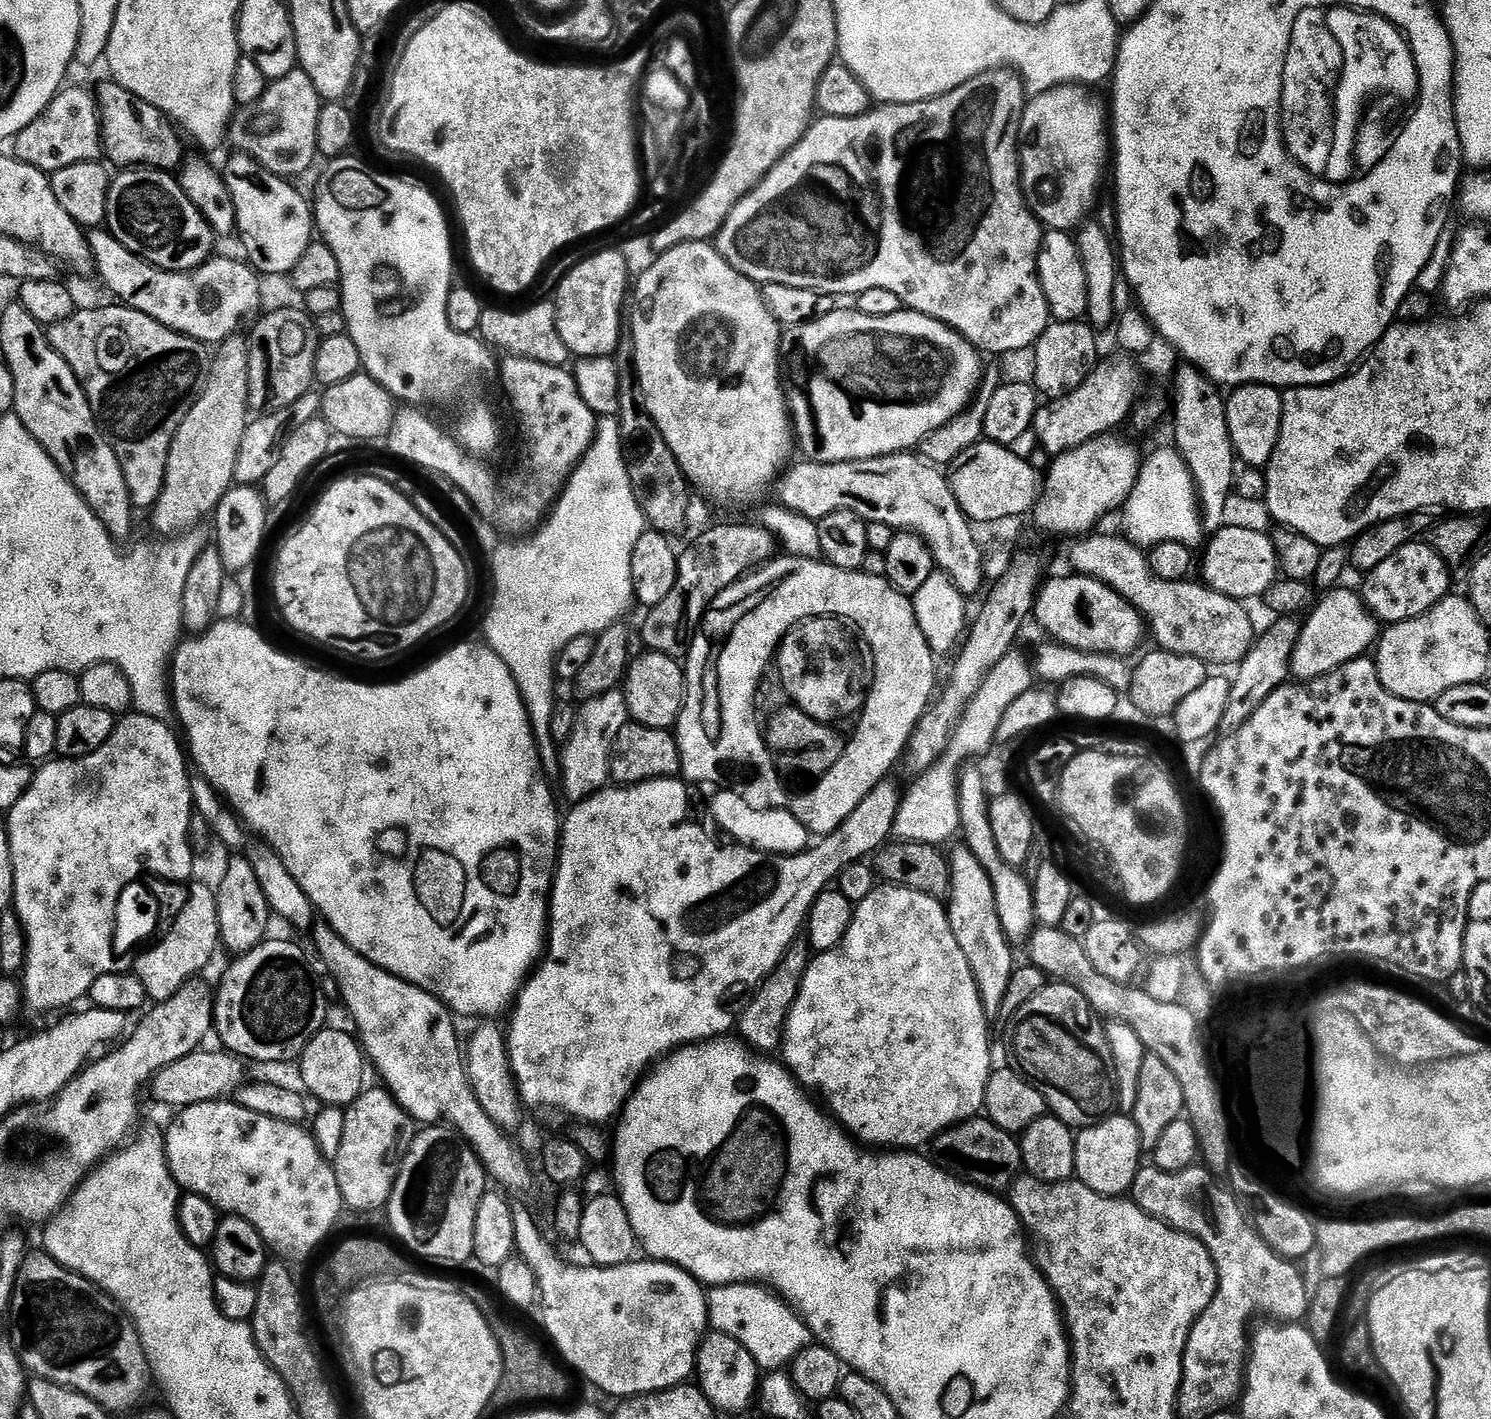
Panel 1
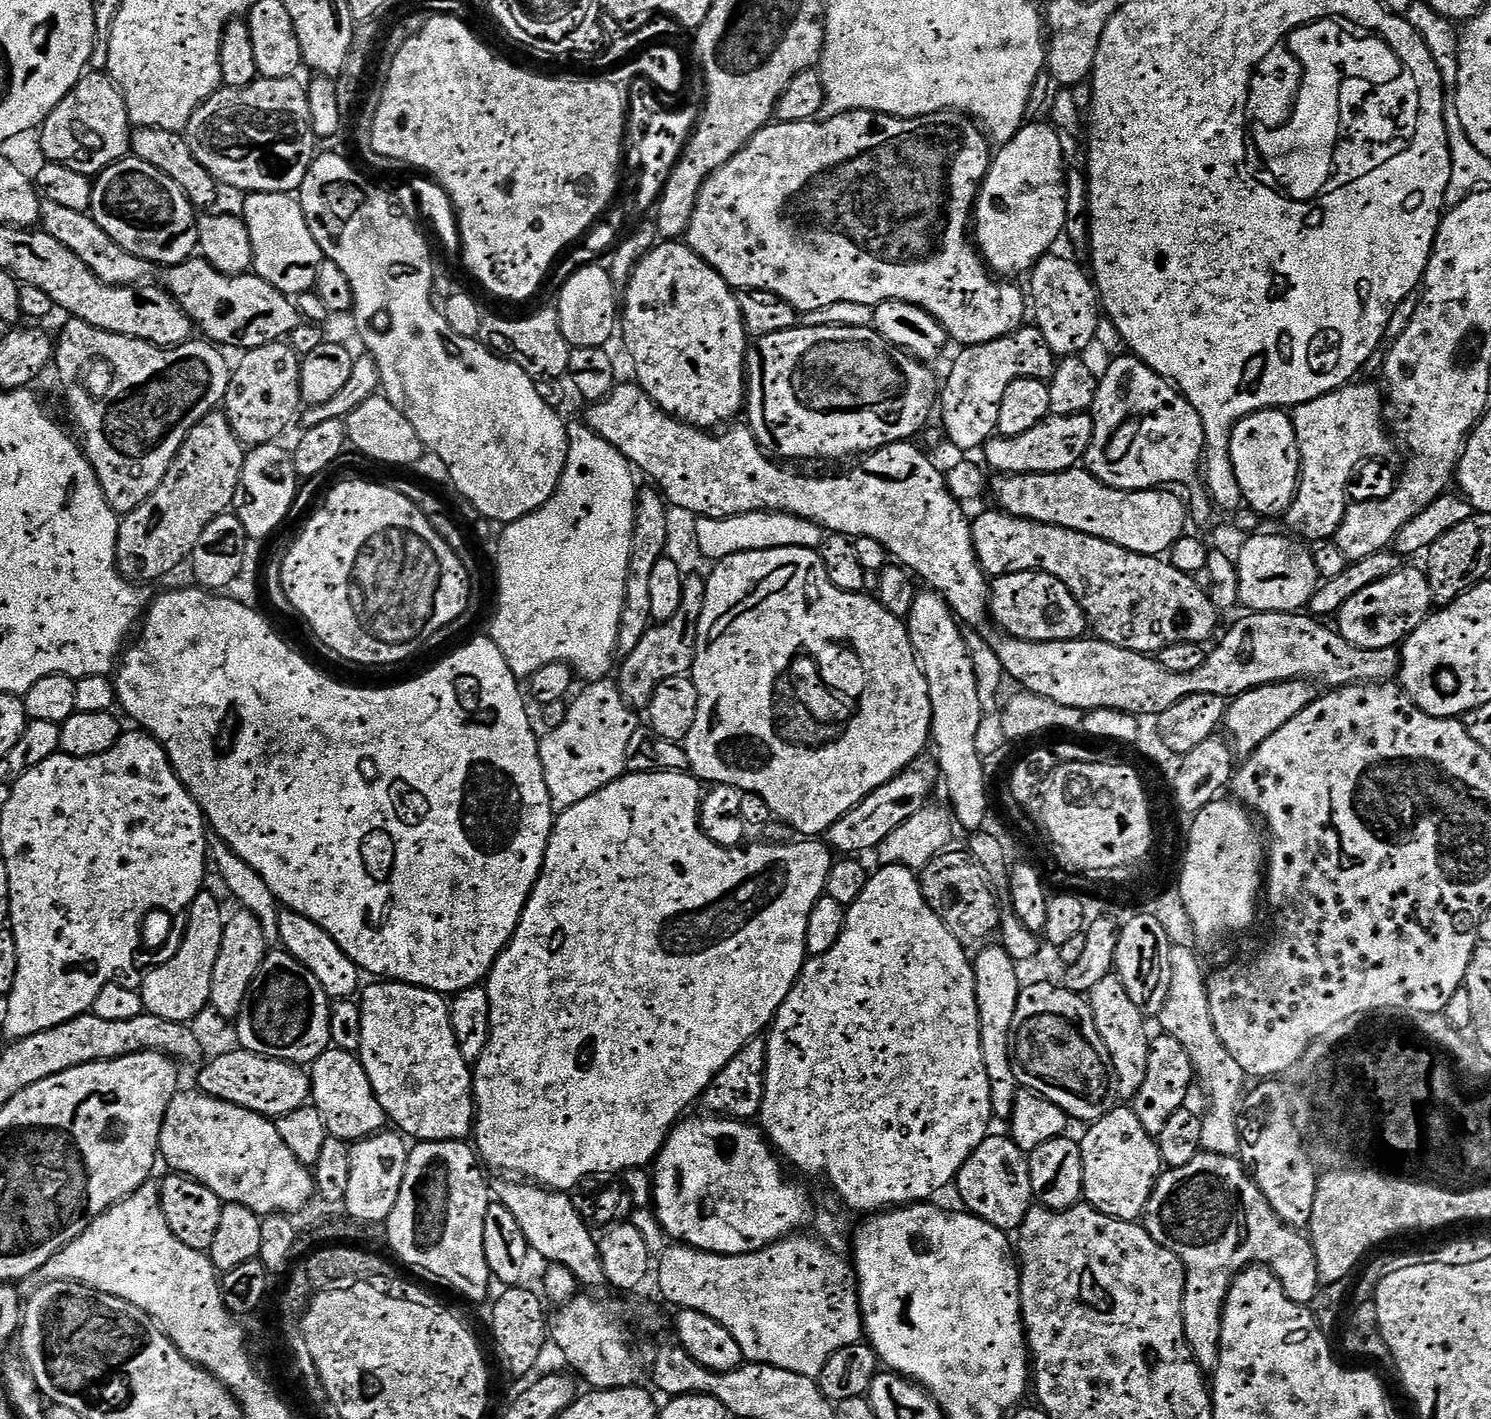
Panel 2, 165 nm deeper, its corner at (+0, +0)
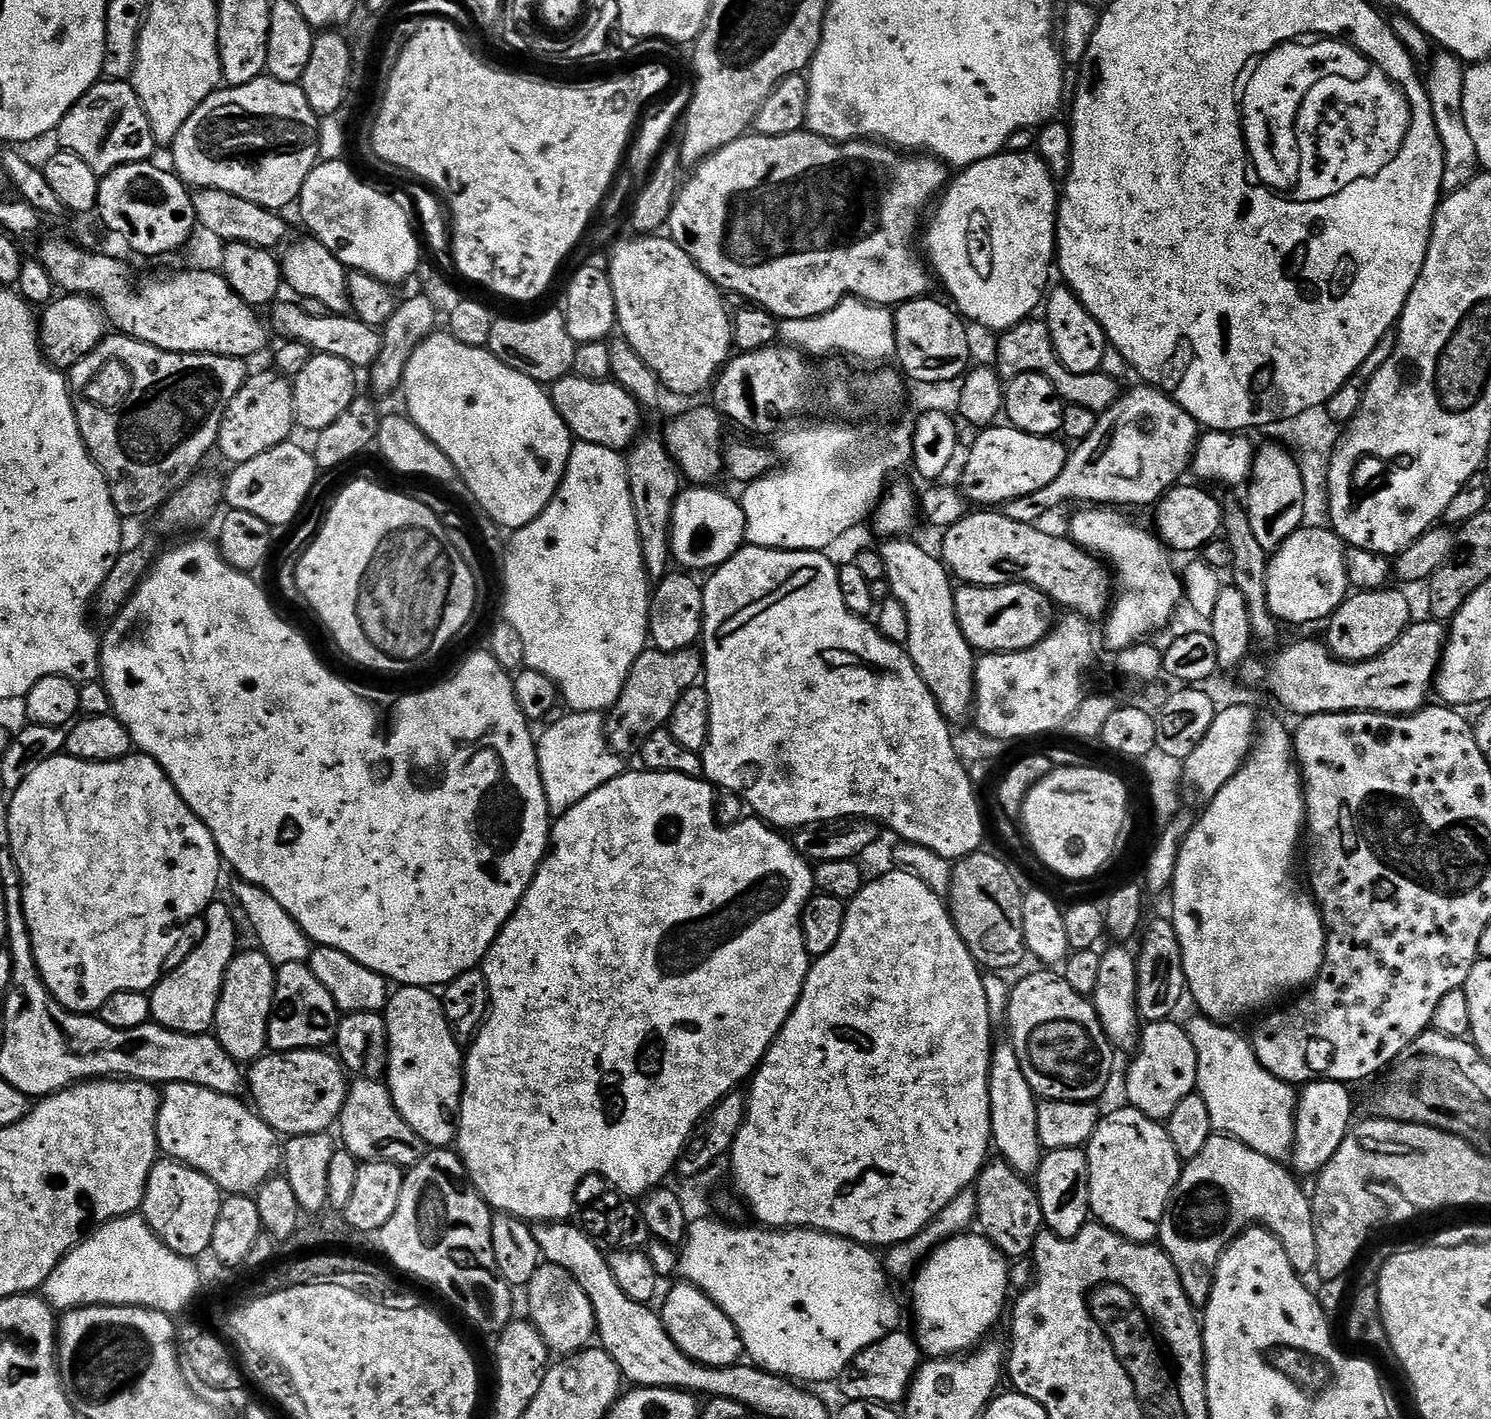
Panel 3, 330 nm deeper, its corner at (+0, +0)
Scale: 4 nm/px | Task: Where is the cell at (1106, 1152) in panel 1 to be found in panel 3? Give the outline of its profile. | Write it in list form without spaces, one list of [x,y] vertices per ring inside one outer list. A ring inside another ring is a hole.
[[[1131,1106],[1101,1119],[1086,1145],[1088,1207],[1104,1227],[1136,1244],[1151,1244],[1159,1237],[1164,1212],[1180,1181],[1182,1161],[1170,1142],[1167,1127]]]

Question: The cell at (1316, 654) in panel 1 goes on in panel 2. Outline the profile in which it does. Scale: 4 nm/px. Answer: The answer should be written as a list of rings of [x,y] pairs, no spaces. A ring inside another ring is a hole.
[[[1283,680],[1280,684],[1267,684],[1261,688],[1252,688],[1249,692],[1244,692],[1235,697],[1227,705],[1223,727],[1228,728],[1231,747],[1235,755],[1240,758],[1247,758],[1274,734],[1274,730],[1282,730],[1294,714],[1302,714],[1306,706],[1310,706],[1316,701],[1318,688],[1315,683],[1306,680]]]

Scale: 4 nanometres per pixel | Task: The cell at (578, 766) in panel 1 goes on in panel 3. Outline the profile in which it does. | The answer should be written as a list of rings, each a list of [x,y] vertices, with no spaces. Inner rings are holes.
[[[569,711],[567,715],[561,720],[553,719],[541,736],[539,733],[536,745],[548,811],[556,818],[563,816],[578,802],[582,802],[582,798],[594,794],[594,790],[606,786],[606,782],[624,775],[626,771],[625,757],[608,744],[606,720],[601,713]]]

